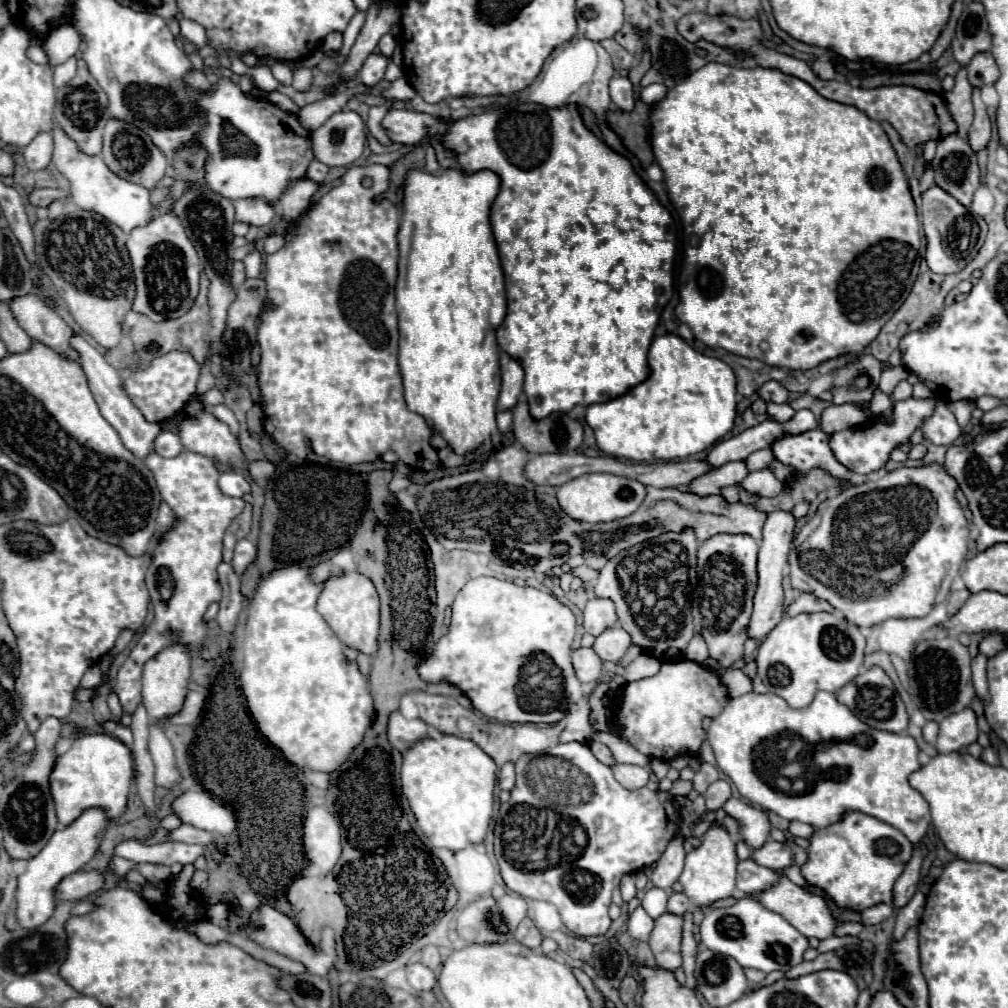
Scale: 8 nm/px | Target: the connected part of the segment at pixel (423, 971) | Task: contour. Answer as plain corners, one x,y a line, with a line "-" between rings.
410,964
410,966
406,966
406,972
408,972
408,984
416,992
432,990
436,984
436,974
424,964

